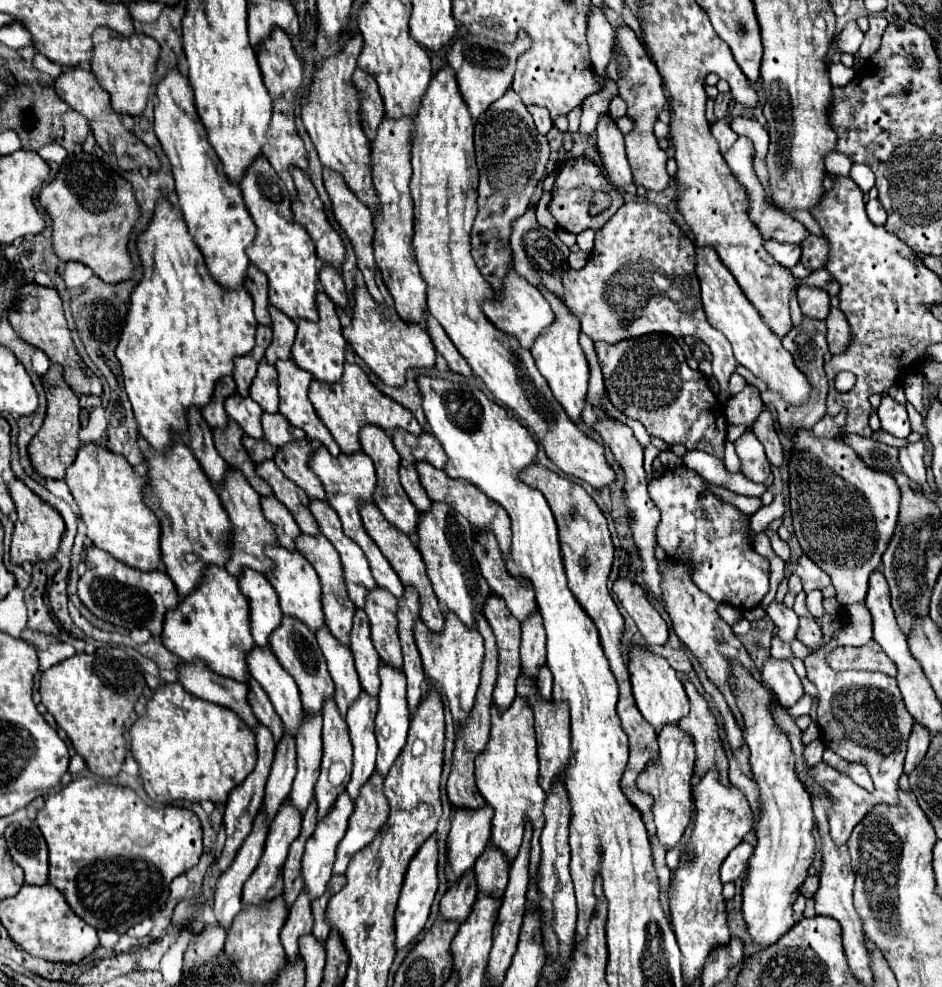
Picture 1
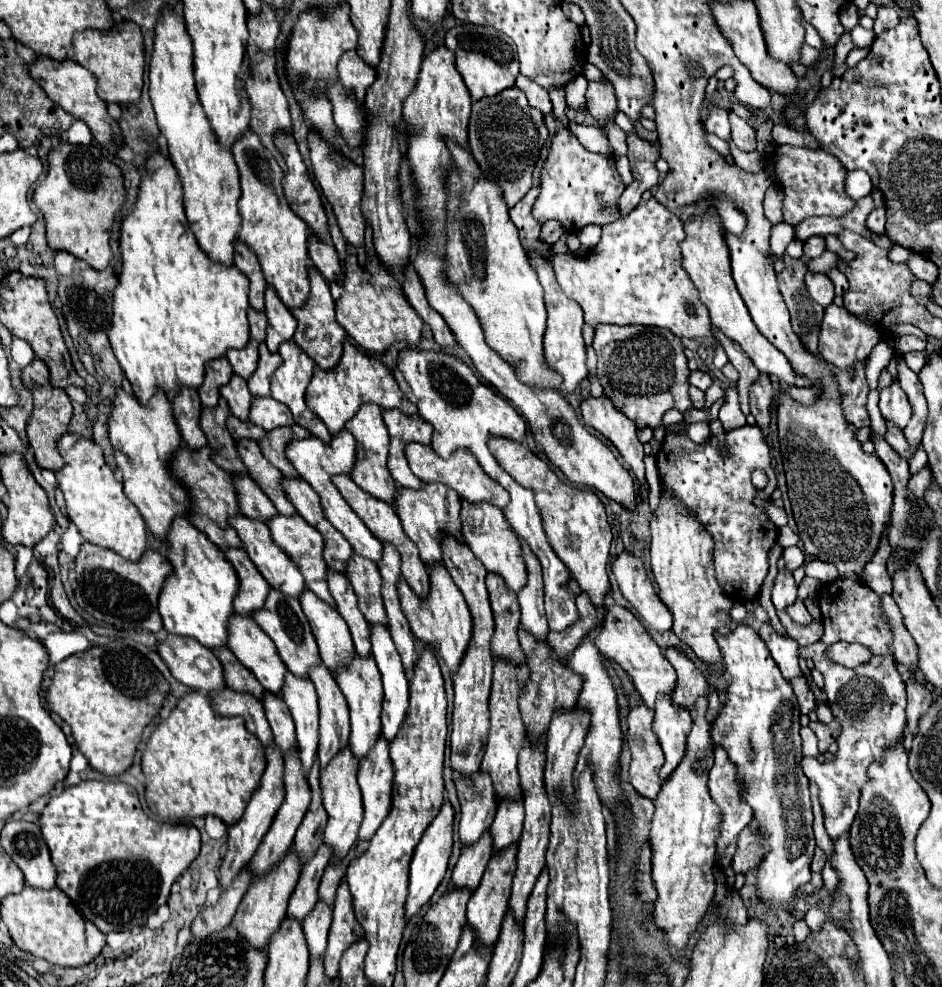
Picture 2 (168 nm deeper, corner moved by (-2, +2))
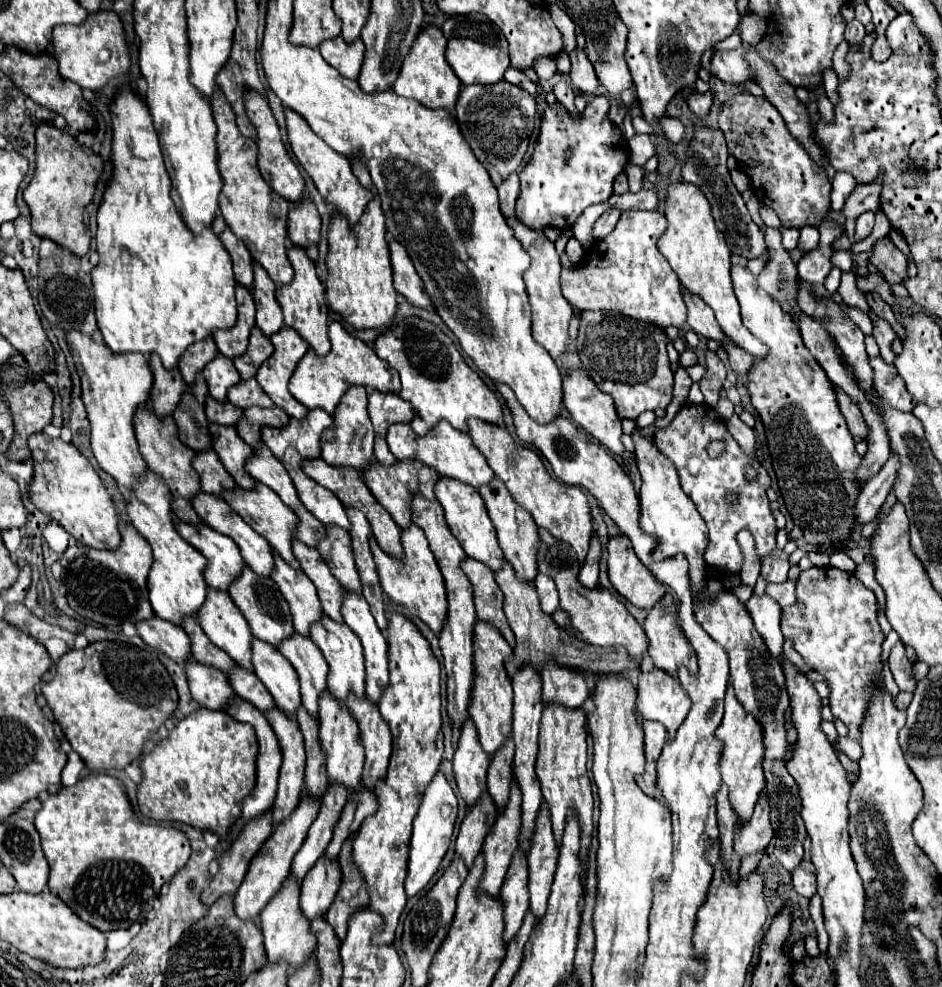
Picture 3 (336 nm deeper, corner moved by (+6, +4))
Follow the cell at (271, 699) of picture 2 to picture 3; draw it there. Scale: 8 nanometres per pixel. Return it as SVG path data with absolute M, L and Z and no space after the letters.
M235 666L235 670L229 674L229 678L231 678L231 686L235 686L235 694L239 694L239 698L251 702L259 712L267 714L269 710L275 708L271 694L267 692L267 688L259 682L259 678L253 672L247 672L247 670Z

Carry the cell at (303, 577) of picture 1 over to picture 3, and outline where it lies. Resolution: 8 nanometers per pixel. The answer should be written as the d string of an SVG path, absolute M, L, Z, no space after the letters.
M199 494L195 500L195 512L211 526L213 530L229 536L241 550L245 564L259 576L271 576L275 568L275 558L269 542L265 538L259 538L255 530L235 512L231 506L211 494Z

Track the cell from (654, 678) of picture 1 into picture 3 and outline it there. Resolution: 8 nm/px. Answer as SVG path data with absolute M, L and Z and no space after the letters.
M539 530L541 536L541 546L539 546L539 572L547 574L555 580L557 592L561 598L561 608L571 616L575 632L581 634L581 638L591 644L591 646L623 646L629 656L635 662L641 662L649 650L649 640L643 632L643 628L637 624L637 620L629 614L629 610L619 602L615 596L611 596L609 590L605 588L595 588L587 590L579 584L577 574L579 574L579 562L571 546L565 542L559 542L545 530Z

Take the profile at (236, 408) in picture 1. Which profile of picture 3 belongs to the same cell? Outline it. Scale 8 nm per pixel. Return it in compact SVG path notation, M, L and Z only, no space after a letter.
M221 354L209 362L209 366L203 370L203 376L209 384L209 394L219 402L227 402L229 388L241 382L233 362L229 358L223 358Z

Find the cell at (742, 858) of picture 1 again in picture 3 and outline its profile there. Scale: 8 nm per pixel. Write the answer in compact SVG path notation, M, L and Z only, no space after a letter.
M761 796L751 820L735 836L735 854L739 858L743 858L747 854L763 852L769 846L771 838L773 838L773 830L771 830L771 822L769 822L769 806L767 806L767 798Z

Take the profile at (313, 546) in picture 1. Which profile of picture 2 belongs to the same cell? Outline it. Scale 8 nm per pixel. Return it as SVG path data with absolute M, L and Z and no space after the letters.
M277 514L267 520L267 528L275 544L279 544L279 548L283 548L283 552L287 552L287 556L291 556L295 564L299 564L299 572L303 572L303 578L307 580L307 588L315 592L323 602L335 606L335 600L327 590L327 564L323 560L323 536L317 532L317 528L309 526L299 514L293 514L293 516Z

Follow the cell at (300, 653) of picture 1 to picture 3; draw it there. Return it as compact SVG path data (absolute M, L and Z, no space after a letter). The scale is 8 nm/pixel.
M245 566L243 574L239 576L239 582L235 586L231 586L229 596L233 598L235 606L243 612L243 616L249 622L249 628L251 628L255 638L259 638L259 640L271 644L273 648L277 648L283 640L287 640L295 634L289 604L271 578L259 578L259 574L255 574L253 570L247 570L247 566Z

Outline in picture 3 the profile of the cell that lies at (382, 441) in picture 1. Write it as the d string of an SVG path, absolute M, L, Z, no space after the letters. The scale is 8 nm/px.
M351 390L349 394L343 396L343 402L339 402L339 410L335 410L333 414L331 430L323 432L321 458L331 466L365 470L375 460L373 440L375 440L375 432L367 414L367 390Z

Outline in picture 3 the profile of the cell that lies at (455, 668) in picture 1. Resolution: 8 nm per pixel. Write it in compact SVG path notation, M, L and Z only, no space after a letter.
M411 526L411 530L403 530L401 532L401 544L405 550L405 560L397 562L395 558L387 556L379 548L377 542L371 542L371 552L375 554L381 586L393 602L403 606L409 614L421 618L439 636L443 626L447 624L447 612L449 612L447 610L447 606L449 606L447 604L447 588L445 588L443 574L435 562L435 556L427 544L423 530L419 530L417 526Z

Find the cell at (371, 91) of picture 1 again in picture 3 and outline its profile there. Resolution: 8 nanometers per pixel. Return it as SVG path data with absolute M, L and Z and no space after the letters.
M331 38L327 42L323 42L321 50L319 50L325 58L325 62L329 62L341 76L357 80L363 58L365 58L365 46L363 42L353 42L347 44L343 42L343 38Z

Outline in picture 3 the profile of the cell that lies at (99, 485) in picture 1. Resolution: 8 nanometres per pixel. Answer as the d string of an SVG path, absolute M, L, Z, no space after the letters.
M43 432L29 438L29 448L35 466L33 482L29 486L31 502L53 520L57 520L79 542L99 550L115 550L121 544L119 514L99 474L79 452L79 448L63 442L61 438L51 438Z

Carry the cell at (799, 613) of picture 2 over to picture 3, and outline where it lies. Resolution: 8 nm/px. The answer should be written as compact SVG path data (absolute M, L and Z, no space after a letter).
M783 582L783 586L767 586L767 596L773 598L781 608L789 608L797 602L795 596L795 584L793 582Z

